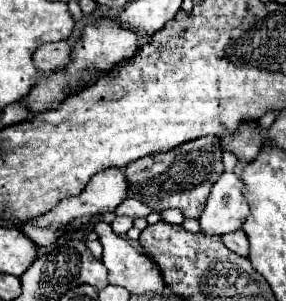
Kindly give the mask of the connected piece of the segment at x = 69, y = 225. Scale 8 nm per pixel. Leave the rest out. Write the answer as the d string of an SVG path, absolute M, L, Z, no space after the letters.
M105 169L103 173L97 173L95 177L91 177L91 181L87 183L87 187L83 189L83 193L79 193L77 197L69 197L59 201L59 205L55 209L51 209L51 213L45 213L43 217L37 217L35 221L29 221L25 225L21 225L21 231L31 237L37 245L53 245L63 233L67 231L77 231L85 225L89 225L89 221L99 215L99 213L107 213L113 211L119 201L123 201L127 197L127 183L123 177L121 169Z

